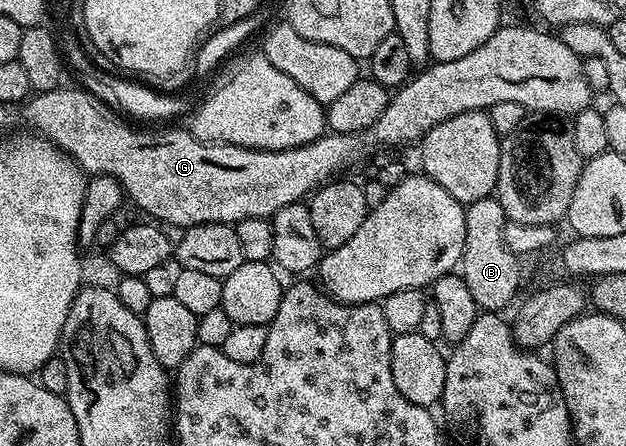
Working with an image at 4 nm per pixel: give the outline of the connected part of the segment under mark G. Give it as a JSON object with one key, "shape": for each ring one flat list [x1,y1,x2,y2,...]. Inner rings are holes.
{"shape":[[502,24,497,30,493,32,493,37,487,39,485,45,475,47,475,51,471,51,471,55,463,55,463,59,455,59,454,61,439,61,430,63,420,71,414,72,409,80,404,85,400,86,390,96,387,107,383,111,383,115,379,115,379,119,375,119,375,123,371,123,371,127,367,127,361,133,331,133,326,132,319,139,315,139,311,143,307,143,303,147,295,147,294,149,284,149,283,151,267,151,266,149,248,149,247,147,239,147,238,145,222,145,212,141,200,141,193,136,192,132,181,129,165,129,162,133,140,133,137,129,132,129,129,125,124,125,120,121,122,118,118,116,112,108,101,110,97,106,97,101,89,93,84,93,81,89,65,89,66,87,58,87,51,90,50,93,37,93,28,98,25,109,25,121,30,125,30,130,36,131,45,140,50,141,52,145,56,145,62,153,68,153,69,158,76,165,80,165,85,170,86,174,92,175,94,173,102,173,108,177,114,177,120,183,122,189,125,190,125,196,130,202,134,201,139,208,145,213,150,213,152,220,157,223,164,223,169,225,181,225,180,227,188,227,191,225,202,225,203,223,223,223,224,225,236,226,238,221,243,219,255,219,256,217,263,217,266,219,272,218,273,214,278,213,283,207,288,205,296,205,304,202,314,191,321,188,322,185,334,180,345,169,345,164,348,161,356,159,360,153,369,153,372,149,393,149,396,145,409,145,420,142,427,131,431,131,431,127,435,127,439,123,443,123,443,119,451,119,451,115,463,115,463,111,475,111,476,109,484,109,488,111,495,103,519,103,527,111,535,112,537,115,557,115,553,113,566,113,572,115,590,108,591,101,589,96,594,96,595,91,587,83,587,77,583,75,583,58,575,51,571,51,571,47,567,47,567,43,563,43,560,36,551,34,544,28,536,27,537,29,528,29,525,25,508,25]]}

